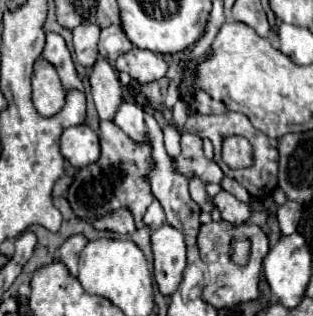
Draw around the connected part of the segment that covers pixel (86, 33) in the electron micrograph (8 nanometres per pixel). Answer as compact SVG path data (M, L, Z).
M83 23L77 29L73 29L75 57L83 67L93 67L99 57L99 53L97 53L99 33L101 33L101 29L93 23Z

